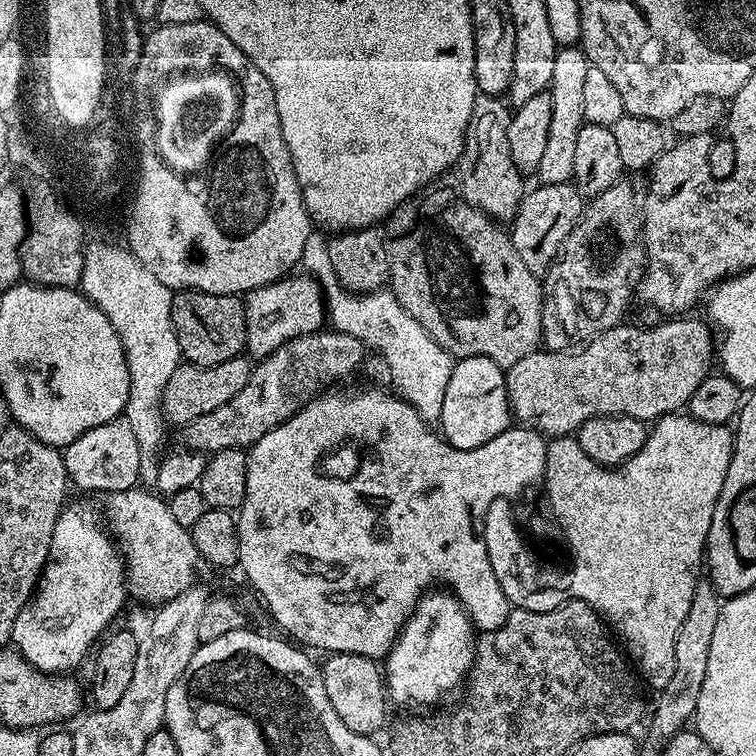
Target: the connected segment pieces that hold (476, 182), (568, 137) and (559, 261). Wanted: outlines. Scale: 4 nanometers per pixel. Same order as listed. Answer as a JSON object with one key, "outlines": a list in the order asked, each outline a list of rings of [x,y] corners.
{"outlines":[[[[477,95],[472,110],[472,121],[464,139],[464,153],[460,155],[460,192],[463,203],[485,212],[491,220],[511,222],[515,220],[520,203],[526,195],[525,177],[514,166],[510,154],[508,127],[512,121],[509,109],[504,109],[505,101],[495,96]]],[[[579,46],[560,48],[554,58],[554,78],[548,86],[550,106],[550,135],[546,138],[546,150],[542,162],[538,162],[535,175],[540,184],[566,184],[574,174],[574,150],[578,143],[578,130],[586,123],[582,110],[582,93],[586,87],[588,55]]],[[[621,178],[610,190],[591,197],[585,203],[584,213],[577,220],[566,238],[559,257],[553,260],[542,276],[544,290],[544,335],[550,341],[564,335],[568,340],[587,341],[598,332],[614,328],[625,319],[632,296],[637,295],[638,285],[646,267],[646,245],[642,239],[642,200],[636,188]]]]}

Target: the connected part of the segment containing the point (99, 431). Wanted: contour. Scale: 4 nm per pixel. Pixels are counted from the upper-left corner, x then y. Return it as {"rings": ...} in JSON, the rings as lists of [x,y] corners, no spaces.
{"rings":[[[123,418],[94,426],[94,430],[86,430],[86,434],[63,449],[62,455],[69,481],[88,492],[125,492],[137,487],[140,480],[138,438],[134,438],[134,430],[130,430],[127,420]]]}

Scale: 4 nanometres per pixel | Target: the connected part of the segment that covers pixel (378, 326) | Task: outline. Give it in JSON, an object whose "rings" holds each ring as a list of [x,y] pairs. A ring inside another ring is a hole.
{"rings":[[[313,230],[306,238],[304,253],[300,259],[303,271],[319,280],[326,297],[326,316],[331,327],[358,338],[369,349],[377,348],[384,355],[384,364],[392,375],[391,387],[418,414],[429,422],[440,419],[445,384],[450,380],[453,361],[441,354],[442,349],[428,331],[420,326],[413,316],[398,302],[391,290],[350,294],[336,283],[336,272],[330,266],[328,240],[325,233]],[[324,235],[324,236],[323,236]],[[436,355],[440,356],[436,356]]]}

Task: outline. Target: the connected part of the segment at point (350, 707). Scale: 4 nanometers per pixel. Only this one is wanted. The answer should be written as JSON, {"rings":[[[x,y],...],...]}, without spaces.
{"rings":[[[333,652],[327,657],[328,661],[322,664],[320,673],[322,683],[326,685],[326,694],[338,713],[338,718],[354,730],[354,734],[375,737],[376,731],[384,724],[388,716],[390,701],[386,695],[386,676],[375,659],[362,654],[346,654]]]}

